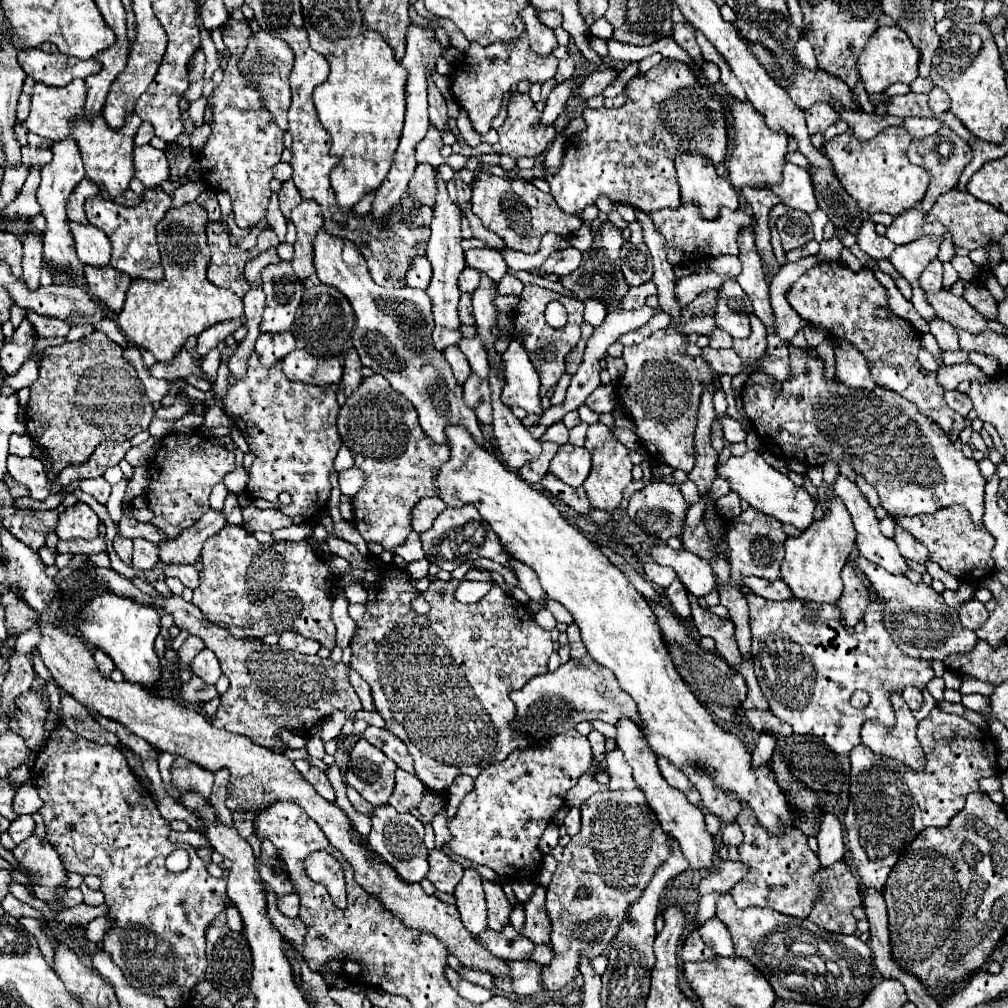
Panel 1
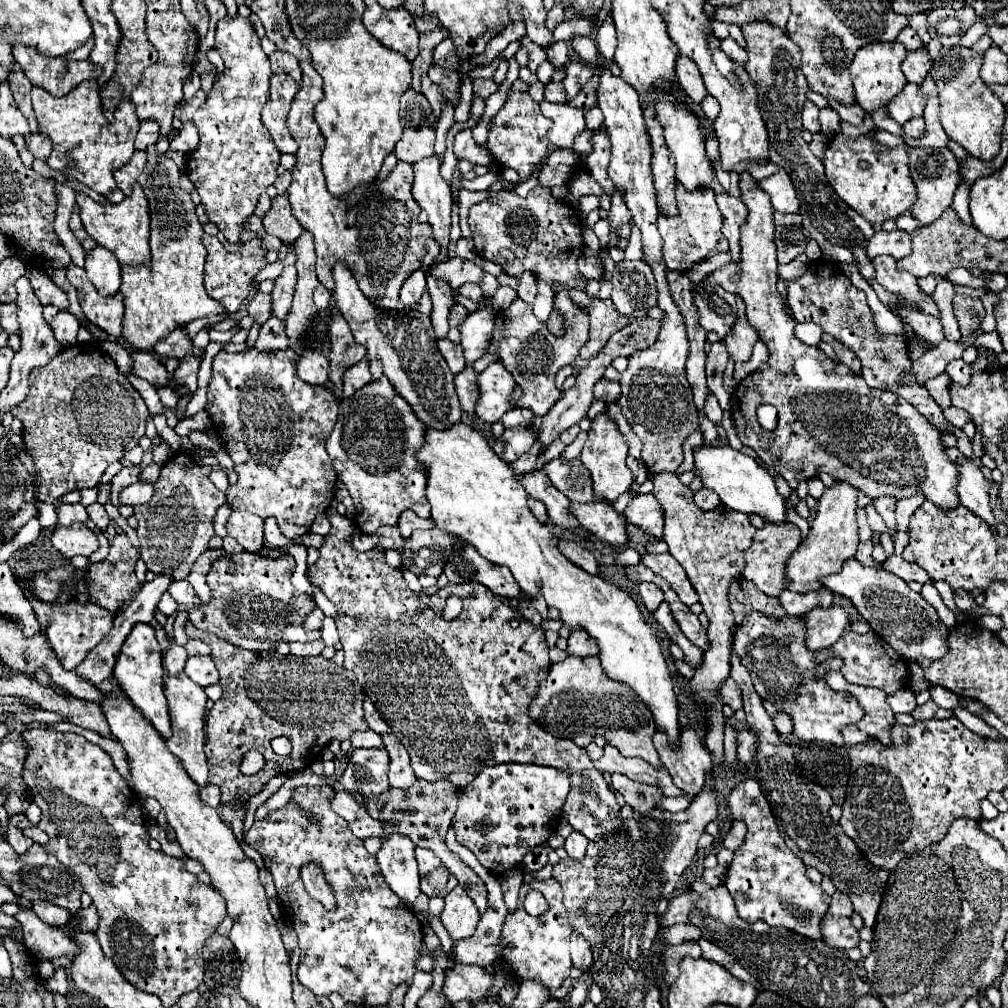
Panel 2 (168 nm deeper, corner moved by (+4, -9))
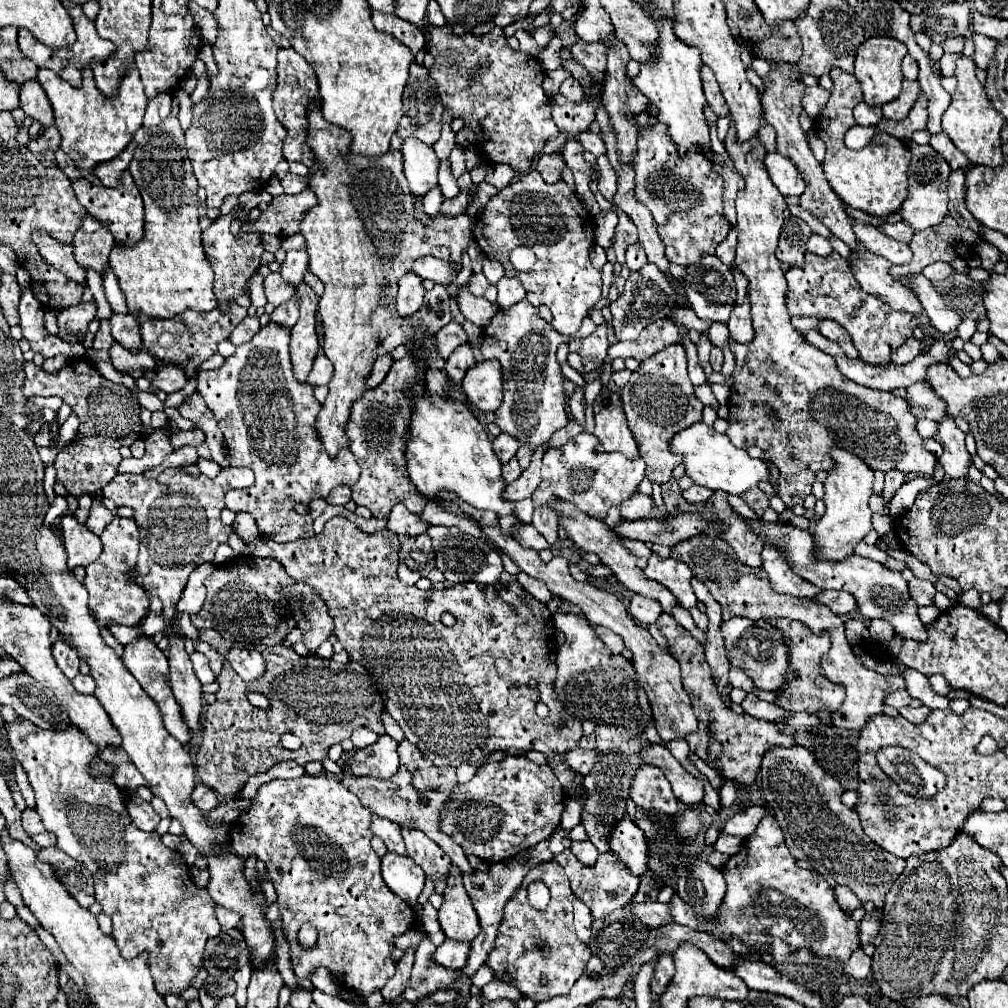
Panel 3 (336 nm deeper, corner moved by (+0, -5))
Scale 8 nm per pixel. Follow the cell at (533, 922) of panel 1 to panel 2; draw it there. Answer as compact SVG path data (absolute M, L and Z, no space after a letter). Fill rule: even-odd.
M547 878L547 880L533 880L529 884L523 884L519 890L519 902L515 912L511 912L505 918L503 924L503 938L499 938L501 944L501 960L513 968L513 972L517 974L517 980L537 980L543 982L547 988L559 988L563 984L565 978L569 978L571 972L571 956L569 956L569 936L571 936L571 924L567 918L567 908L563 906L563 892L559 888L559 882L555 882L555 878ZM537 888L543 892L547 902L549 902L549 912L545 912L543 916L529 916L523 908L523 898L525 894Z

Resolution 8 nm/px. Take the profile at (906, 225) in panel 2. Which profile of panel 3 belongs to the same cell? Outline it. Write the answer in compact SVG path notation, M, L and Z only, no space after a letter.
M899 220L899 222L895 222L895 224L883 224L881 226L881 230L883 232L887 232L887 236L893 236L893 238L897 238L897 240L901 240L901 242L909 242L911 238L913 238L913 234L915 234L915 230L911 230L909 226L907 226L907 222L903 222L903 220Z

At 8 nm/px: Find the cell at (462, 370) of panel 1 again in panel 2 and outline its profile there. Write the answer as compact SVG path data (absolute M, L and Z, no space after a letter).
M439 338L439 352L447 360L449 368L453 374L459 374L465 368L465 358L463 358L463 348L459 344L453 344L449 338Z

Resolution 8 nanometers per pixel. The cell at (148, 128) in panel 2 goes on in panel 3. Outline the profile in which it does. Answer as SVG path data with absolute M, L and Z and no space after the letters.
M159 94L159 98L149 100L149 106L147 106L147 112L145 112L145 120L143 120L143 128L145 130L161 124L169 116L171 98L173 98L171 94Z

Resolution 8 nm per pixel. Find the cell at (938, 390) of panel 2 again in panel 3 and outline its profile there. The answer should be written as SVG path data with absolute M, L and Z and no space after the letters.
M917 382L915 386L909 386L907 404L917 418L943 420L949 416L945 400L931 388L929 382Z

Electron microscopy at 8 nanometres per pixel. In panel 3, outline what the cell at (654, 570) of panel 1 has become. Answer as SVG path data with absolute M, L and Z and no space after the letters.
M635 594L631 600L631 606L629 606L629 612L641 624L655 624L655 620L661 614L661 606L653 598L647 598L643 594Z

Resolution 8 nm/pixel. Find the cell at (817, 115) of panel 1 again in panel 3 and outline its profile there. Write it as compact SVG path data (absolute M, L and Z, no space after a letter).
M813 86L813 88L805 88L801 102L805 112L811 116L811 120L817 120L823 108L827 106L827 100L829 100L829 92L823 90L821 86Z

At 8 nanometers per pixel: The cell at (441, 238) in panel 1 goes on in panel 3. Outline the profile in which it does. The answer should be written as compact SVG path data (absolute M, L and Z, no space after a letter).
M415 138L403 140L403 156L405 156L405 176L409 180L411 192L415 196L423 196L433 190L437 184L437 170L439 158L435 150Z

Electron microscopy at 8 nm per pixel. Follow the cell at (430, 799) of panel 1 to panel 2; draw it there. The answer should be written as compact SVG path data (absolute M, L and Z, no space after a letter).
M417 778L411 784L411 790L393 790L393 788L389 788L387 794L381 794L379 798L363 798L363 802L365 802L365 808L367 808L371 818L395 824L393 830L397 834L405 834L407 838L413 840L415 846L433 850L441 858L441 862L449 868L449 872L455 874L455 878L459 880L459 886L463 886L465 892L471 896L471 900L475 902L479 914L483 914L487 910L487 890L485 890L485 884L445 844L445 834L449 830L449 824L451 824L455 808L457 808L457 788L451 782L447 782L447 780L423 782L423 780Z

